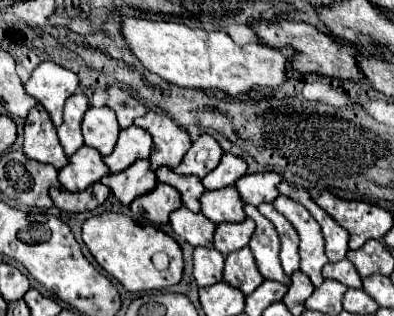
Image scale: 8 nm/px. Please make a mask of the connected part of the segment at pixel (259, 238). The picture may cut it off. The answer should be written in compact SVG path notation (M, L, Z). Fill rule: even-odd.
M245 205L245 213L247 217L251 217L255 221L255 233L249 241L249 247L255 255L257 267L261 271L261 275L269 281L279 281L283 285L289 285L291 279L285 275L281 263L279 263L279 237L277 231L273 229L273 225L257 211L257 207L253 205Z

